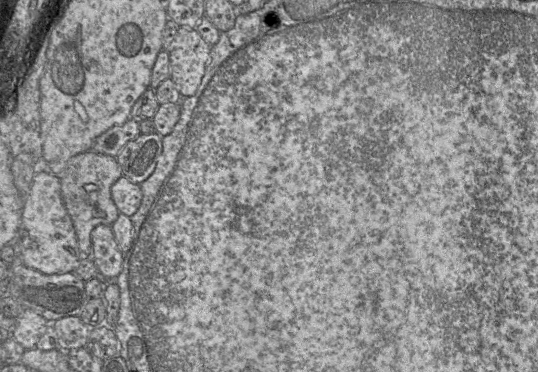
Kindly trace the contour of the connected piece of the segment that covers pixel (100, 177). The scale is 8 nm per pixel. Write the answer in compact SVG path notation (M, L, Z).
M91 150L79 153L69 159L61 174L61 196L74 225L82 257L92 257L91 233L100 225L112 225L120 212L112 196L111 187L122 176L116 157Z

